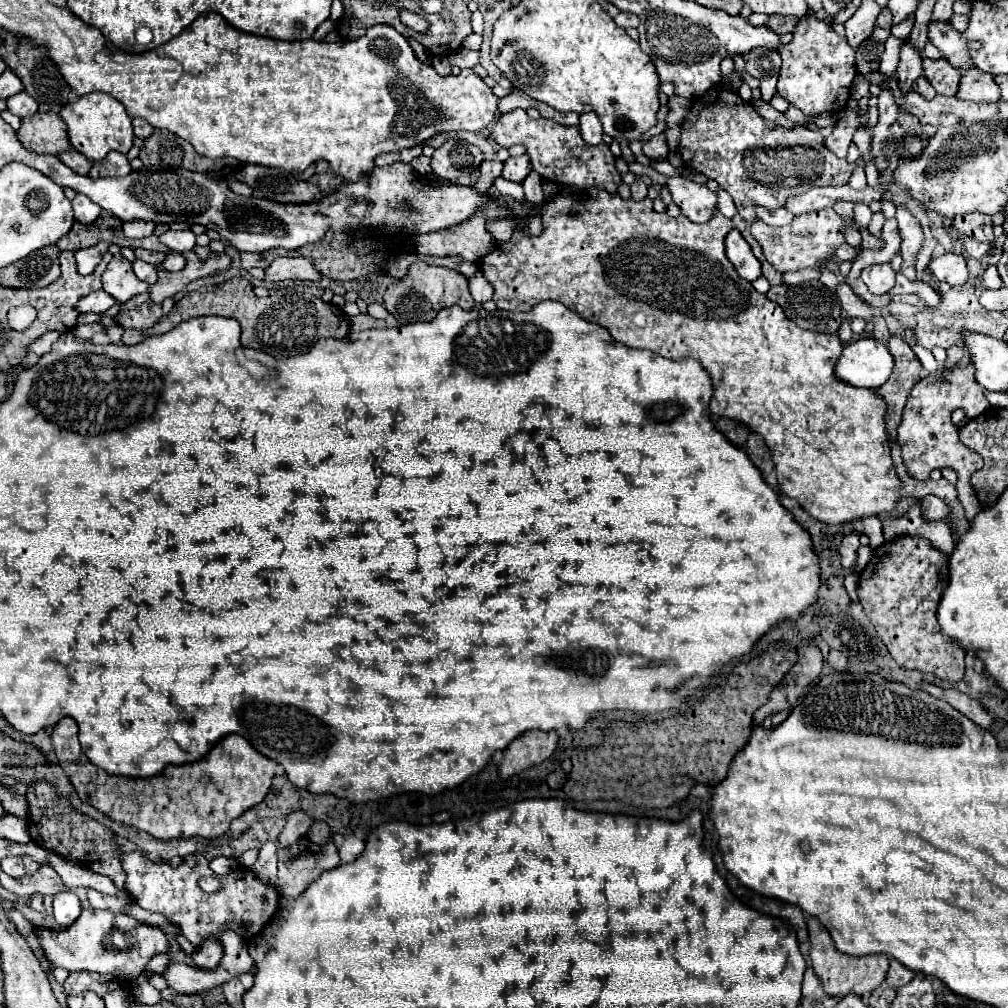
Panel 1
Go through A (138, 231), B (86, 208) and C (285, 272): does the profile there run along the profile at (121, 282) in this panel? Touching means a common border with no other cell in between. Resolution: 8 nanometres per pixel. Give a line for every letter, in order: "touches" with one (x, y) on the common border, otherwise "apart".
A: apart
B: apart
C: apart

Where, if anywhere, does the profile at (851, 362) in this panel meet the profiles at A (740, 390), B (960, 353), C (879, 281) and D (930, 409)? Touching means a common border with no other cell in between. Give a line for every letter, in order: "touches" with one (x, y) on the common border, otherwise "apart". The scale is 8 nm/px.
A: touches (846, 381)
B: apart
C: apart
D: apart

